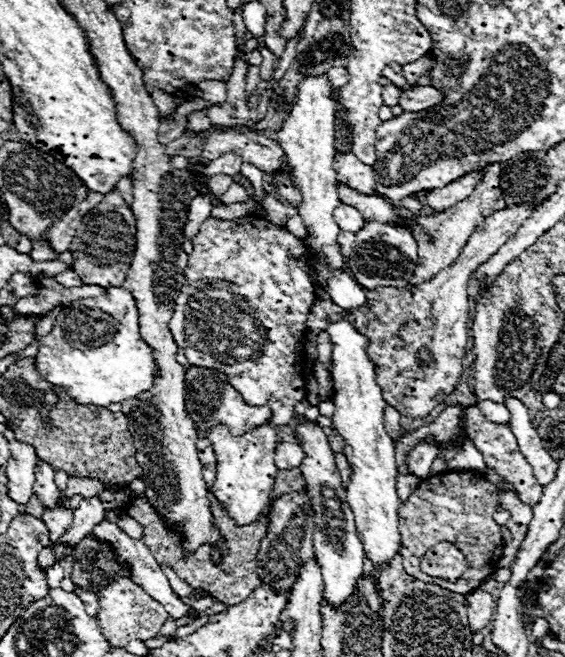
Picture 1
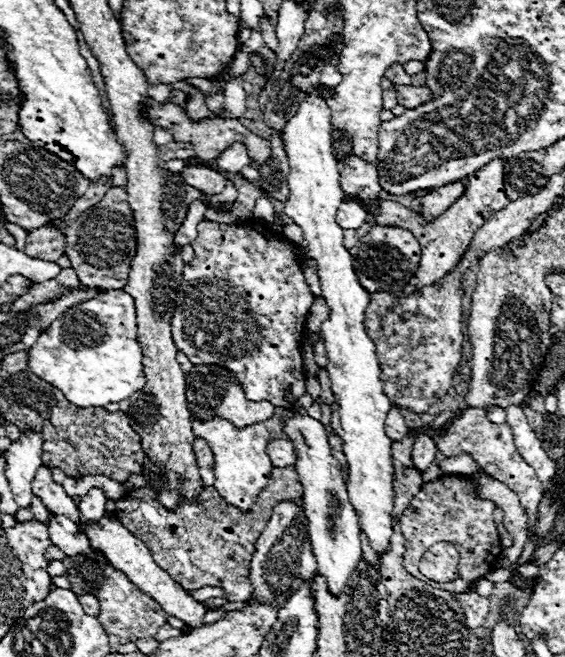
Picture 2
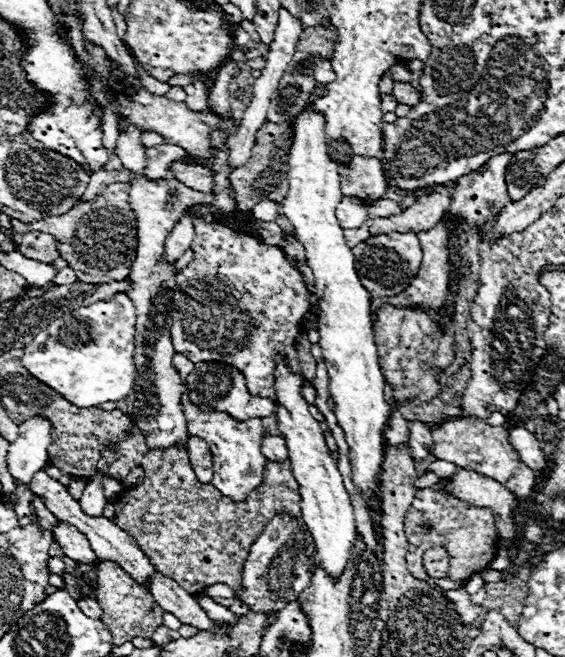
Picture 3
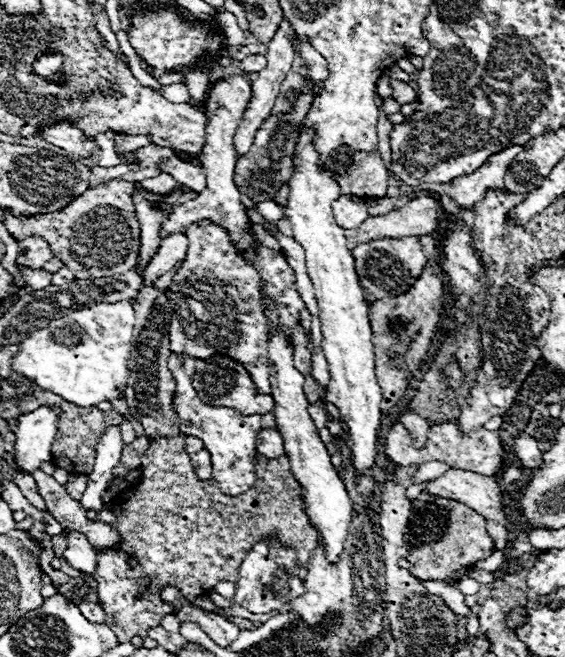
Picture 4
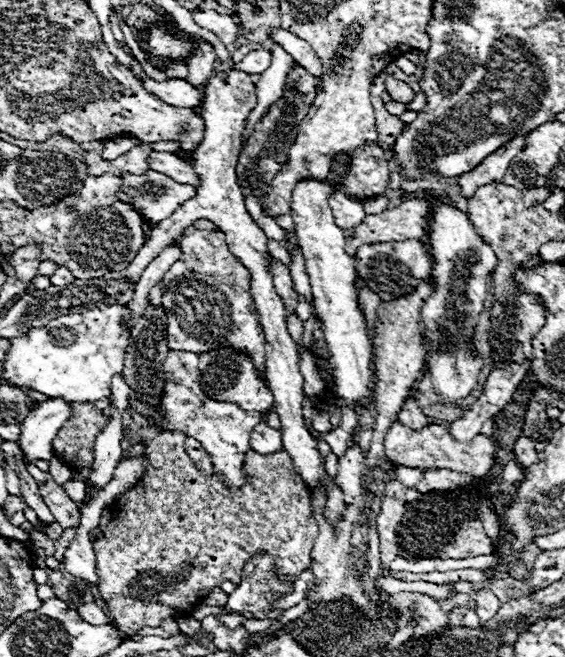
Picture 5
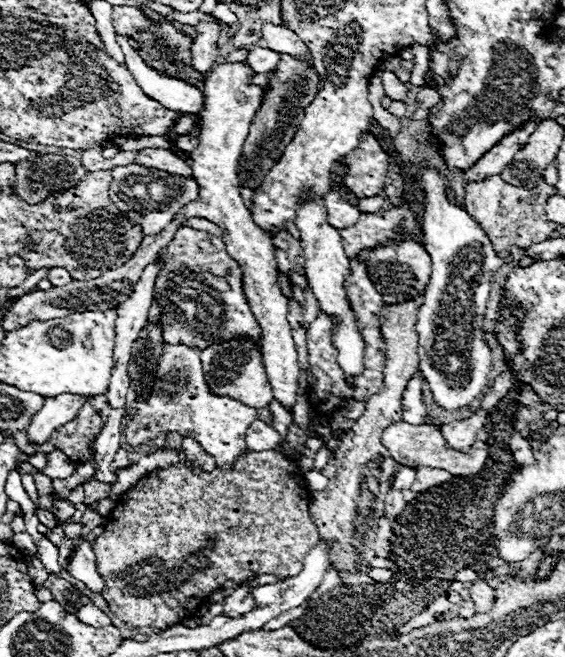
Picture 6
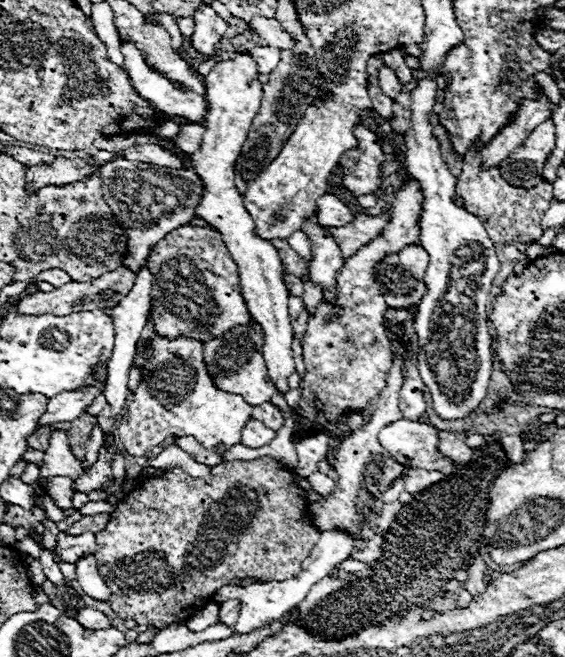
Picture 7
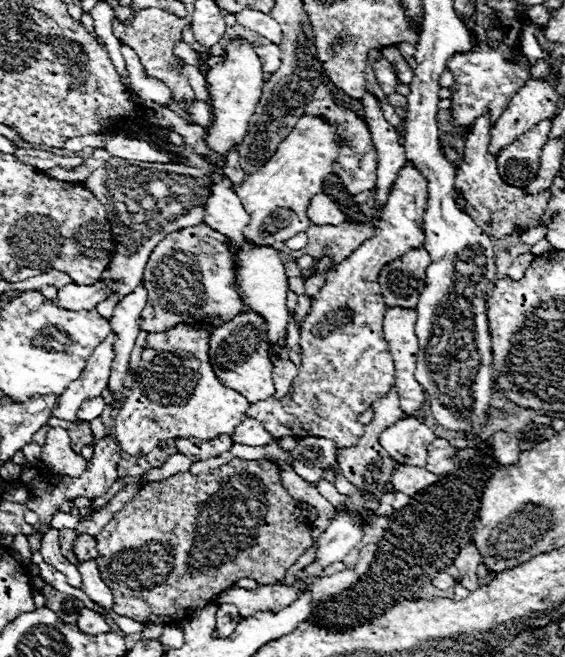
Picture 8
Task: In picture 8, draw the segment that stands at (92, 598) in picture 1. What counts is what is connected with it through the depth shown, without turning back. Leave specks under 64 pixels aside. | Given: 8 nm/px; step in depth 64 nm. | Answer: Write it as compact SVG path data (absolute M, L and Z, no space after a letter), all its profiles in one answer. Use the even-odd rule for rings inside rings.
M84 608L80 612L80 618L78 618L78 628L88 634L88 636L98 636L98 634L106 634L110 632L110 626L106 624L106 620L102 618L102 614L94 612L94 610L88 610Z

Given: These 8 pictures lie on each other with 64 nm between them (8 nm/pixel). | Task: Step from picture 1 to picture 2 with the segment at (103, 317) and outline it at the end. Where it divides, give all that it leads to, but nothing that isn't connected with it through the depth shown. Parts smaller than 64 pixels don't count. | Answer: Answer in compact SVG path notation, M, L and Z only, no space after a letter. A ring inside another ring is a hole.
M106 290L98 298L72 306L62 318L38 336L36 344L28 350L28 366L32 374L58 388L72 404L82 408L102 408L110 402L130 398L144 386L142 374L142 350L136 340L136 310L134 300L124 290Z

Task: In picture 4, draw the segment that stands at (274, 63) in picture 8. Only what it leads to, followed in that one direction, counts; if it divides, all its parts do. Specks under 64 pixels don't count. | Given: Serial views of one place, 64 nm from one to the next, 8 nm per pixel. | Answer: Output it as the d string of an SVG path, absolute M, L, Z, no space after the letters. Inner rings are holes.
M250 54L240 62L240 70L244 70L244 72L260 72L264 66L266 66L264 54Z

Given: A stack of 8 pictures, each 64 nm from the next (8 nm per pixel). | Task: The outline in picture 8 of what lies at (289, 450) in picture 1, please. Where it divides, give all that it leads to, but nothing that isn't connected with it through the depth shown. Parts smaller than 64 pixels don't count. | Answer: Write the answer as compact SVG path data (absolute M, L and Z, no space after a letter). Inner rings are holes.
M246 418L234 430L234 442L244 446L266 446L270 440L272 436L268 434L268 430L254 418Z

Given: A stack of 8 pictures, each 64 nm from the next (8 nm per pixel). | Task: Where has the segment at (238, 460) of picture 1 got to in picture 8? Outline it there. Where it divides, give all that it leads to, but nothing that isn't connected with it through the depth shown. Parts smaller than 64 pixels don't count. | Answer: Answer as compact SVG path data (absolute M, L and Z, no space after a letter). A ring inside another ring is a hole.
M206 322L200 326L194 324L176 324L164 332L150 332L144 344L144 352L138 364L138 372L134 376L134 386L124 388L124 400L114 418L114 436L120 448L130 456L144 456L152 452L158 440L168 438L202 438L212 440L220 434L234 434L238 422L244 420L244 412L248 408L248 400L236 390L224 386L210 364L210 334Z

